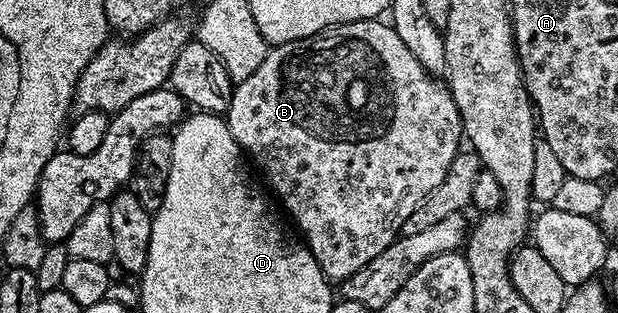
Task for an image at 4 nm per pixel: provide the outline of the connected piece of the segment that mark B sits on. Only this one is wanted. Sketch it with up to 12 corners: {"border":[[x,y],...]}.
{"border":[[384,19],[271,46],[226,120],[332,283],[464,122]]}

